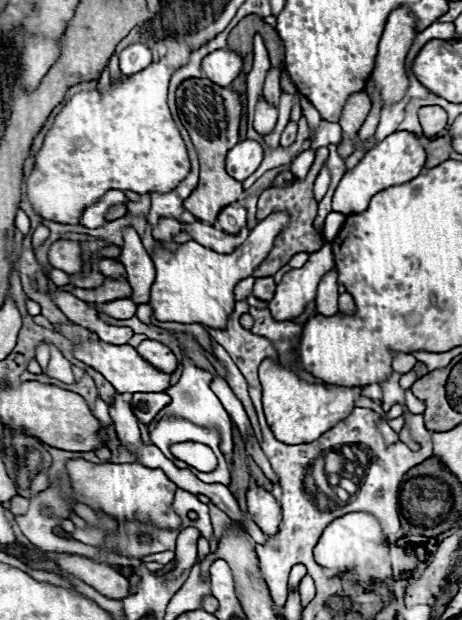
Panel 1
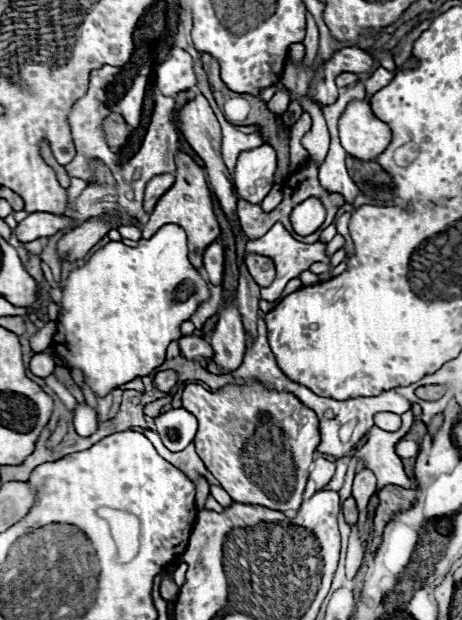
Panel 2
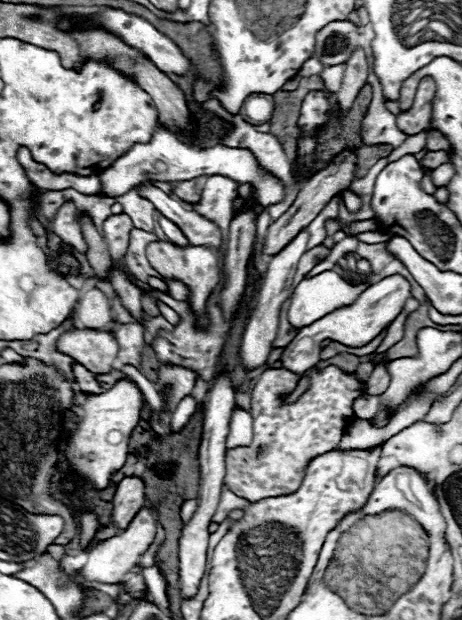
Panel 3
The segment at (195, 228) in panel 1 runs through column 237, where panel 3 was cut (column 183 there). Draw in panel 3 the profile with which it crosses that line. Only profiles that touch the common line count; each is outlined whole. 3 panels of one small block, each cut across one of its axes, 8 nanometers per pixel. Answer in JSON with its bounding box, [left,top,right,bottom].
[158,214,188,246]

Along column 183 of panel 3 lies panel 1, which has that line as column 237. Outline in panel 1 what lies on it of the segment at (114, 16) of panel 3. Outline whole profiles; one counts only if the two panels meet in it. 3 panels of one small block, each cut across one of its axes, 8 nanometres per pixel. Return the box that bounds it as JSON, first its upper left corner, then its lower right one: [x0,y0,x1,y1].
[202,48,244,86]

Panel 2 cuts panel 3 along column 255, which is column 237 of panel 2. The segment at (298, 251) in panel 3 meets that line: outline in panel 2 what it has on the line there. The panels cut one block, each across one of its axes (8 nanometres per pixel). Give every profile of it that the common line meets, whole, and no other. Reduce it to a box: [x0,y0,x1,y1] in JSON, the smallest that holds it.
[210,302,246,374]

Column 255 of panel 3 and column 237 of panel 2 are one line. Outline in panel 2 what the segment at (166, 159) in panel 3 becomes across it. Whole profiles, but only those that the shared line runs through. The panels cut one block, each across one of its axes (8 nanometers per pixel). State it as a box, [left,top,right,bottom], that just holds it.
[234,144,276,204]

